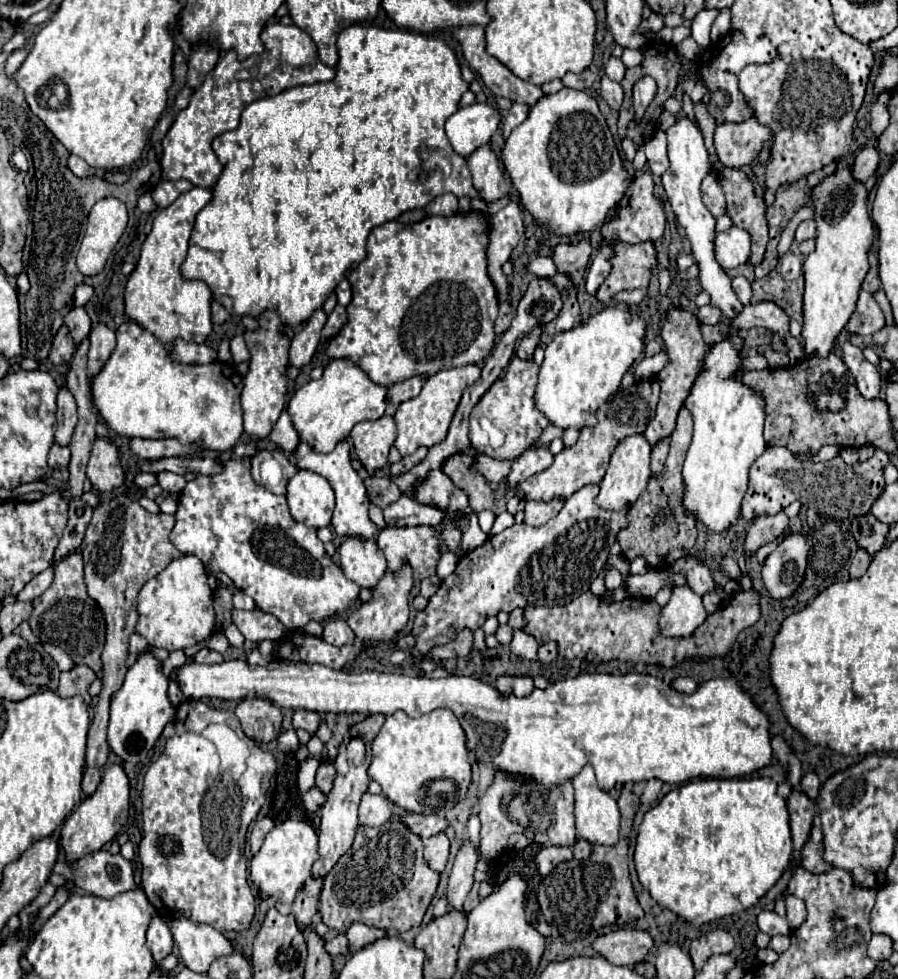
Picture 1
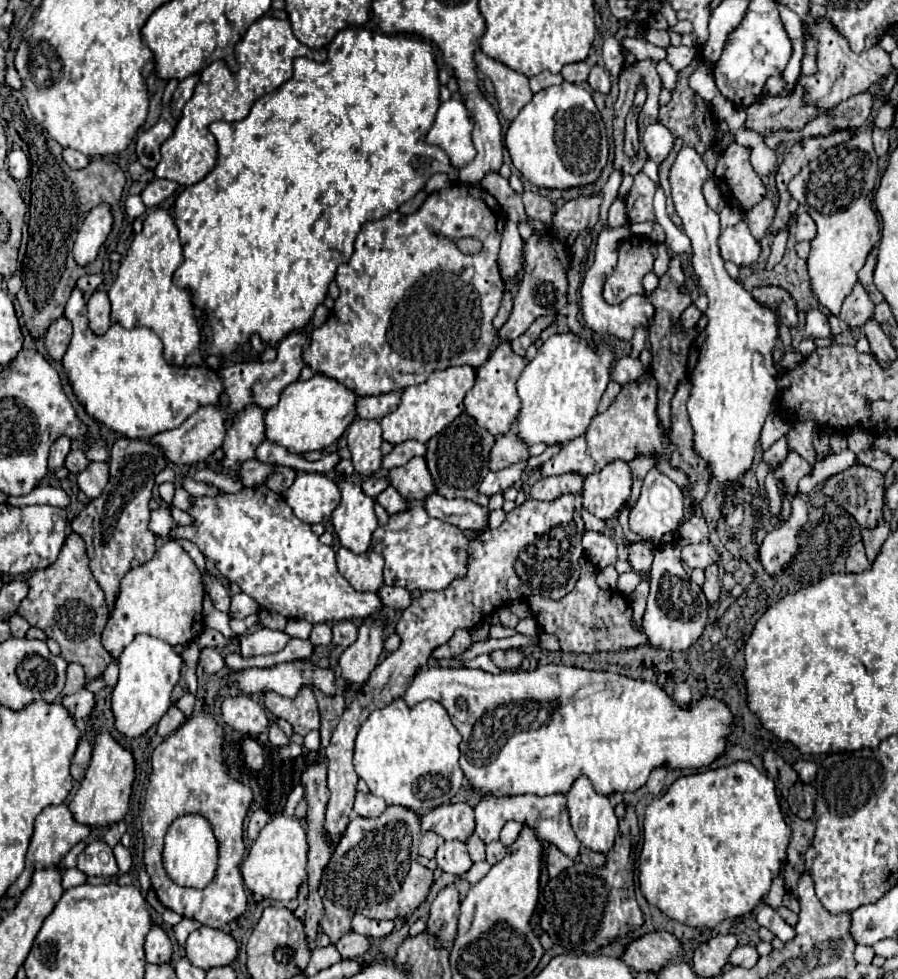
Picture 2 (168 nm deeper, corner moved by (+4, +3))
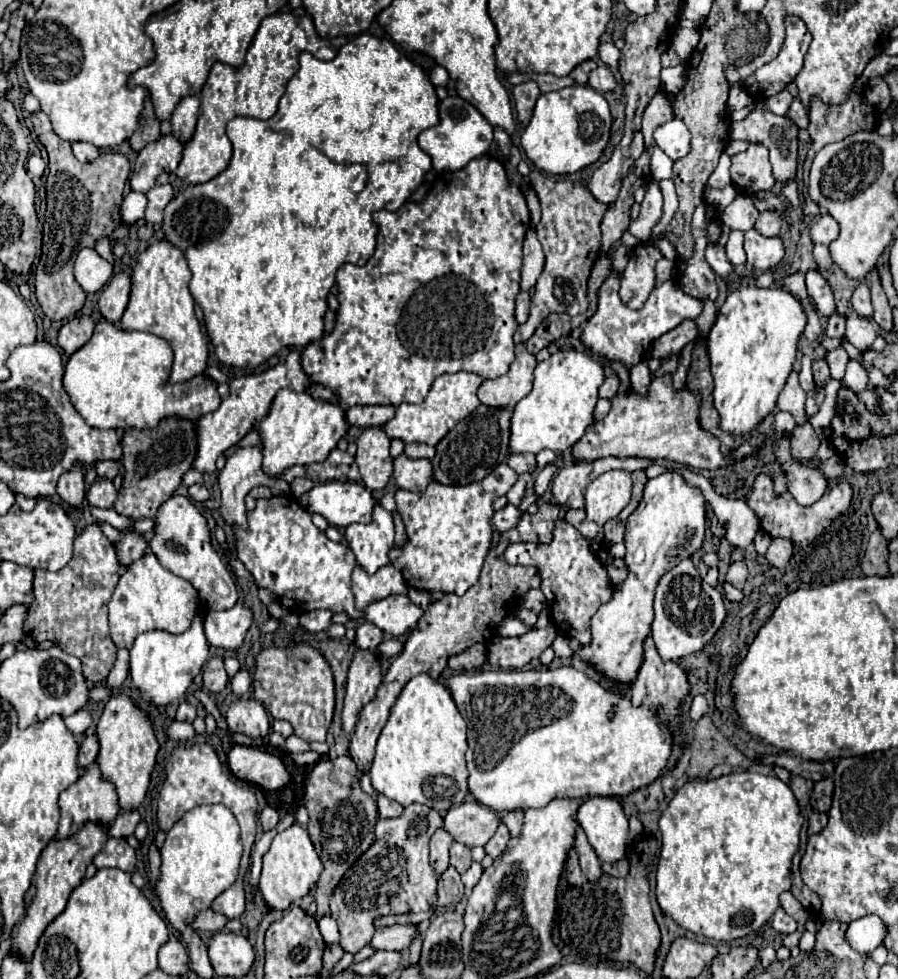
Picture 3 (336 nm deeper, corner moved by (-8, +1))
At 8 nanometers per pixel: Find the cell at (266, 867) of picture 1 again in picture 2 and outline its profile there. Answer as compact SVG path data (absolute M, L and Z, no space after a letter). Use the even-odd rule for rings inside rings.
M274 816L256 842L250 846L248 856L242 864L242 878L246 888L250 888L254 894L260 894L270 900L294 900L298 894L300 884L306 878L306 858L308 854L308 840L306 830L294 816Z

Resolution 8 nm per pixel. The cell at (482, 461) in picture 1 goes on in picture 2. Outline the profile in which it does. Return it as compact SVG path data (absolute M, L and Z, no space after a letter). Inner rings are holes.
M512 428L506 436L496 438L494 448L490 450L490 470L508 468L510 464L516 464L528 456L528 446L518 438L518 430Z

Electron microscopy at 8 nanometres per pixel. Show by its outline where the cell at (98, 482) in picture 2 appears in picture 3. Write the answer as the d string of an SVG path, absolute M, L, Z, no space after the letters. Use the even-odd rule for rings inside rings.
M98 478L86 492L88 504L96 506L96 508L112 508L116 502L116 496L118 496L118 492L116 492L112 480L106 480L106 478Z

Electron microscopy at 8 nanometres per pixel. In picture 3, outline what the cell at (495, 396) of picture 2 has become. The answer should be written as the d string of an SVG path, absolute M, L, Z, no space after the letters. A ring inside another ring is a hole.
M524 344L516 346L516 360L512 362L508 374L484 380L478 398L486 406L516 406L532 390L532 372L536 366L536 358L526 350Z

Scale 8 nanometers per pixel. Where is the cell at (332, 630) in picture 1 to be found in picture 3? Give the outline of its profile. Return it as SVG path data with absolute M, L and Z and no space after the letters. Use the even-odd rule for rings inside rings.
M362 622L356 630L356 644L362 650L374 650L384 638L384 632L372 624L372 622Z

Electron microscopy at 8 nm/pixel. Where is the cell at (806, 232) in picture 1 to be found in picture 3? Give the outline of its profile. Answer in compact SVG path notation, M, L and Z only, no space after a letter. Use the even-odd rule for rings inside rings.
M830 214L820 216L818 222L816 222L816 224L812 226L812 230L810 230L812 240L814 240L816 244L826 244L826 246L828 246L832 240L838 238L838 232L840 232L838 222L836 222Z

